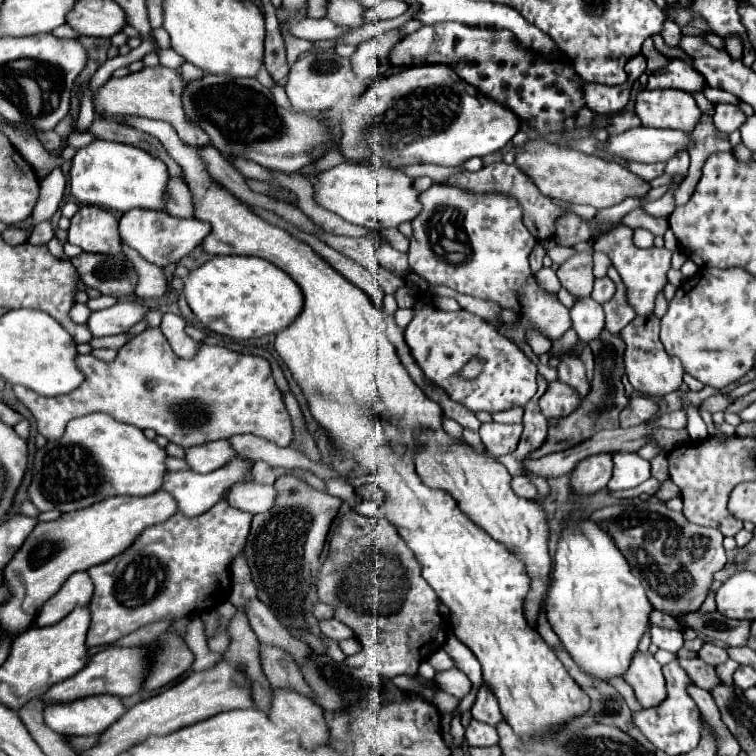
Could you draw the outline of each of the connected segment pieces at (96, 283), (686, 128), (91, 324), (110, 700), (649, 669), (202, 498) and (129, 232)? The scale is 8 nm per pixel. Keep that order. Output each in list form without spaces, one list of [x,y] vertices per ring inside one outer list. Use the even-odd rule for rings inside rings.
[[[82,252],[72,258],[80,280],[88,288],[96,288],[102,294],[126,296],[132,294],[138,284],[134,266],[122,254],[90,254]]]
[[[640,90],[636,96],[636,114],[644,126],[668,128],[690,134],[702,120],[692,94],[684,90]]]
[[[134,300],[116,302],[112,308],[92,312],[88,320],[88,328],[92,336],[122,334],[122,332],[128,332],[136,322],[140,322],[148,314],[148,310],[150,310],[148,306]]]
[[[88,696],[68,704],[46,704],[44,722],[58,734],[90,736],[102,734],[126,712],[118,696]]]
[[[636,652],[624,680],[634,688],[636,700],[642,708],[652,708],[666,696],[662,666],[656,662],[652,652]]]
[[[236,458],[230,462],[230,466],[214,470],[210,474],[198,474],[192,470],[168,472],[162,490],[172,494],[180,514],[186,514],[186,518],[194,518],[210,510],[220,500],[222,492],[230,488],[234,480],[240,480],[244,470],[252,464],[252,460]]]
[[[130,210],[120,218],[118,230],[120,238],[130,248],[134,248],[144,260],[160,268],[166,268],[170,262],[176,264],[181,258],[188,256],[196,246],[200,246],[202,240],[210,234],[211,227],[196,218],[174,218],[166,212],[156,212],[156,210]]]

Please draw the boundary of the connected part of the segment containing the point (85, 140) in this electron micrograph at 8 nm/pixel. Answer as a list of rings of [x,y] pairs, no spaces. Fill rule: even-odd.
[[[72,132],[70,136],[68,136],[68,144],[70,146],[76,146],[76,148],[82,148],[82,146],[86,146],[86,144],[90,144],[90,142],[94,142],[96,138],[94,138],[94,134],[90,134],[90,132]]]

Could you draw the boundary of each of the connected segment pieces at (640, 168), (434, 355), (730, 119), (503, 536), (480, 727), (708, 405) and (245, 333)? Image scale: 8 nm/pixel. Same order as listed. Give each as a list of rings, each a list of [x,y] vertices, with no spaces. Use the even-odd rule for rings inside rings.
[[[628,162],[628,168],[638,174],[640,178],[646,178],[646,180],[654,180],[664,173],[665,164],[662,162],[655,164],[638,164],[638,162]]]
[[[418,292],[414,318],[406,326],[404,338],[426,378],[444,388],[454,402],[472,412],[482,410],[496,414],[514,406],[524,406],[536,394],[536,364],[514,342],[496,332],[484,318],[466,310],[444,312],[434,308],[434,302],[426,292]],[[474,358],[482,362],[482,374],[474,380],[460,378],[458,372]]]
[[[716,104],[716,114],[714,114],[714,126],[722,132],[734,132],[746,122],[746,114],[740,112],[736,104]]]
[[[444,430],[422,432],[422,448],[416,456],[416,472],[428,486],[438,486],[448,490],[460,504],[460,510],[476,524],[490,534],[496,542],[506,546],[530,574],[530,594],[526,596],[526,622],[532,628],[538,628],[538,614],[542,608],[542,596],[548,590],[552,558],[546,546],[546,520],[542,508],[526,498],[518,498],[510,488],[508,470],[492,458],[476,456],[468,444],[456,442]]]
[[[472,720],[466,728],[466,740],[470,746],[494,746],[498,742],[498,732],[494,726],[486,726],[484,722]]]
[[[717,393],[706,399],[699,407],[699,410],[708,410],[711,414],[715,412],[724,412],[730,404],[733,403],[732,399],[725,397],[722,393]]]
[[[216,256],[192,270],[184,296],[204,328],[236,340],[260,338],[286,328],[302,312],[302,290],[274,264],[254,256]]]

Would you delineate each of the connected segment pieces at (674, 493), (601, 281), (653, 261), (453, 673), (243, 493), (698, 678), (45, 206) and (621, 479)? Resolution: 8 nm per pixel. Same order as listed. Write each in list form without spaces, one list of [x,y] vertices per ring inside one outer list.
[[[664,480],[662,486],[660,486],[660,490],[656,492],[656,498],[658,498],[660,502],[666,502],[666,500],[670,500],[670,498],[680,498],[680,496],[682,496],[682,490],[680,490],[672,480]]]
[[[604,276],[604,278],[596,278],[596,280],[594,280],[594,290],[592,290],[590,296],[592,296],[596,302],[604,304],[604,302],[608,302],[608,300],[614,296],[614,292],[616,292],[614,282],[612,282],[608,276]]]
[[[616,224],[608,232],[604,232],[594,242],[594,250],[602,250],[602,252],[606,252],[610,256],[614,268],[622,276],[622,282],[624,282],[626,292],[628,292],[628,302],[634,306],[634,310],[640,316],[652,314],[652,310],[654,310],[654,298],[656,298],[656,294],[666,284],[666,272],[670,270],[672,252],[668,248],[656,248],[656,246],[654,248],[648,248],[648,250],[636,248],[632,244],[632,228],[628,228],[624,224]]]
[[[456,668],[446,670],[446,672],[438,672],[436,682],[444,692],[454,694],[456,698],[464,698],[472,690],[472,682],[468,680],[468,676]]]
[[[234,484],[228,494],[228,504],[248,514],[260,514],[274,506],[274,498],[276,498],[274,486],[268,486],[266,490],[264,486],[258,484]]]
[[[677,658],[677,660],[691,680],[700,688],[711,692],[720,683],[715,668],[700,660],[700,658]]]
[[[54,168],[46,178],[40,180],[40,196],[38,196],[38,202],[36,202],[36,208],[32,214],[34,222],[32,222],[32,226],[27,228],[28,238],[32,233],[32,228],[38,222],[52,218],[52,214],[58,210],[58,204],[64,196],[64,186],[66,186],[66,178],[60,168]]]
[[[620,452],[614,456],[614,472],[608,482],[608,488],[612,492],[616,490],[628,490],[644,480],[650,478],[650,462],[640,458],[638,454],[626,454]]]

